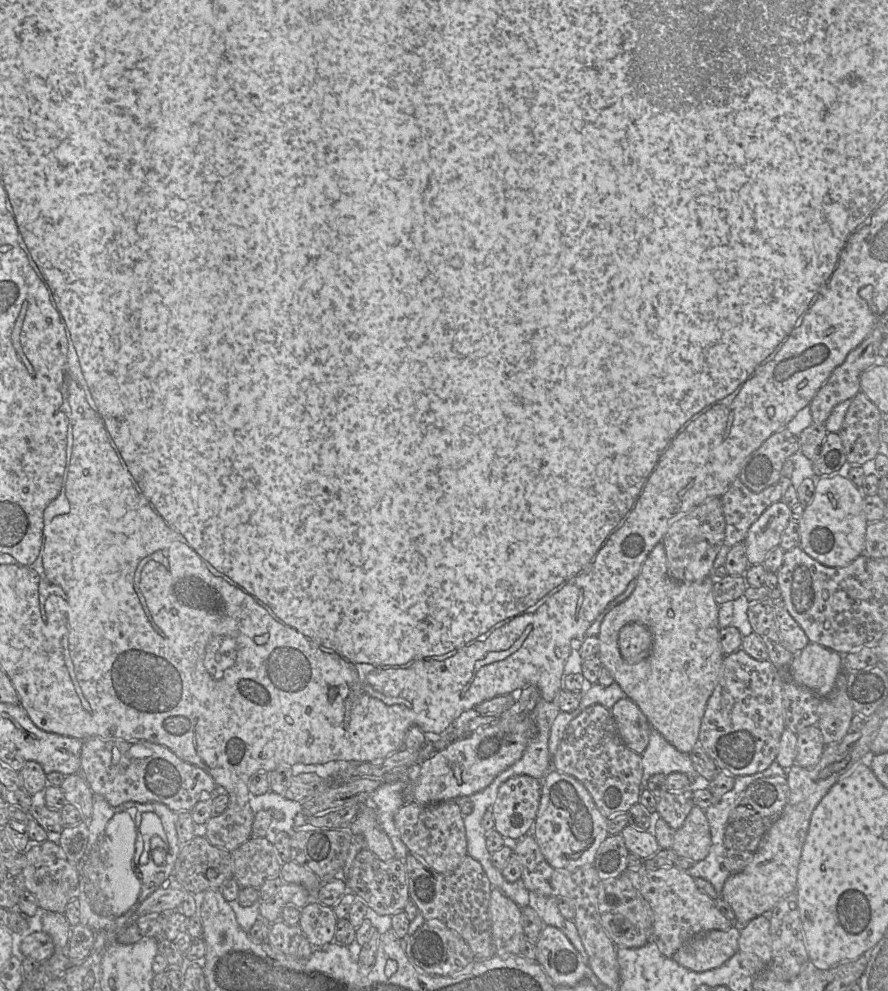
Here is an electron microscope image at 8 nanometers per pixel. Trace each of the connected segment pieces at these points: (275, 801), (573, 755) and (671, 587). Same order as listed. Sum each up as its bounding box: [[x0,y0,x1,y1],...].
[[250,790,302,832],[552,705,642,817],[598,542,724,754]]

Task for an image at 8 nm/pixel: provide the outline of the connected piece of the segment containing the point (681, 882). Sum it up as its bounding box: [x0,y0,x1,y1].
[626,866,732,958]

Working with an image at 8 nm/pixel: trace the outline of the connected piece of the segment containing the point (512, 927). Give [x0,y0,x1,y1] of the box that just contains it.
[489,888,527,955]

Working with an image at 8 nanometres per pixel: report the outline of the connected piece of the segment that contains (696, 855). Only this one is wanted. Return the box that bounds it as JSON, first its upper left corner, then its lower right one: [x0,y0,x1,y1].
[671,805,711,862]

